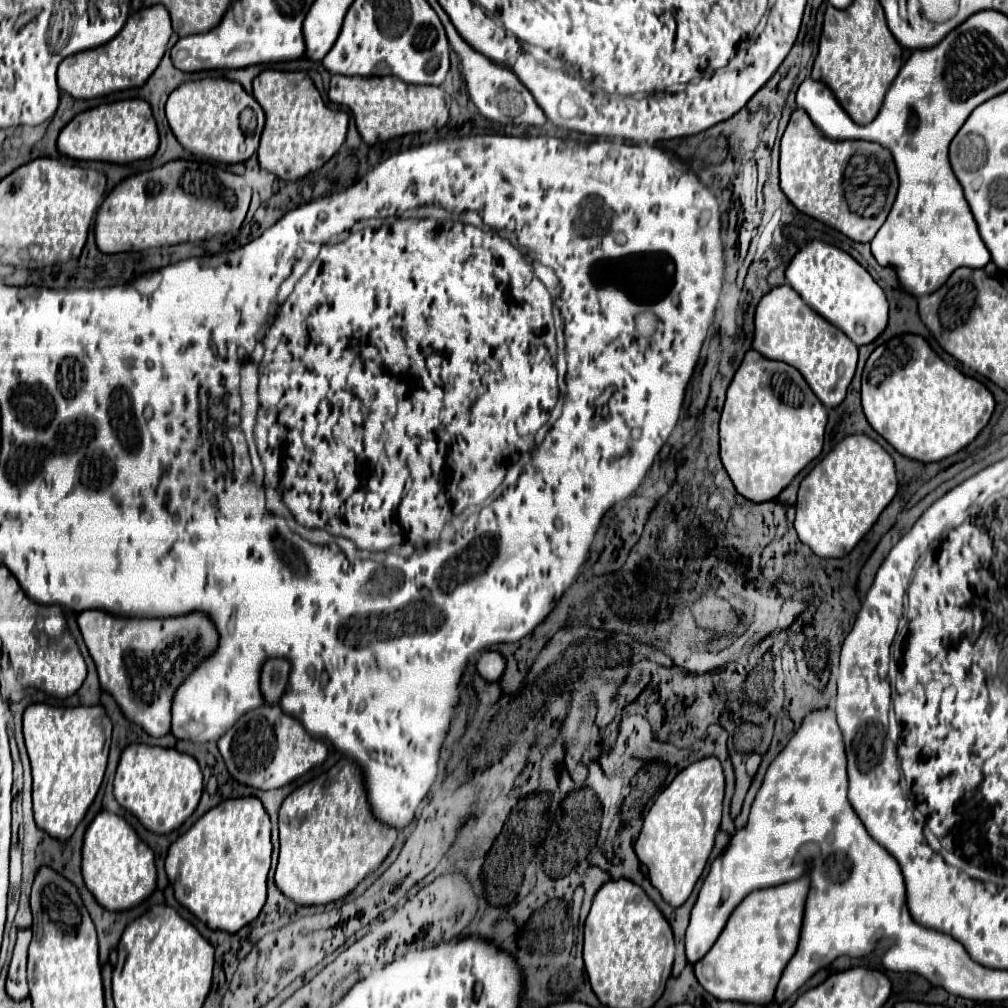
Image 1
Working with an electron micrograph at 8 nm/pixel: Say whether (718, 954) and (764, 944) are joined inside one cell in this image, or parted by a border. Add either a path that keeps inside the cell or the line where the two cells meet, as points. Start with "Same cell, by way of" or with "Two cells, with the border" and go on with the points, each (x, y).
Same cell, by way of (739, 962)

